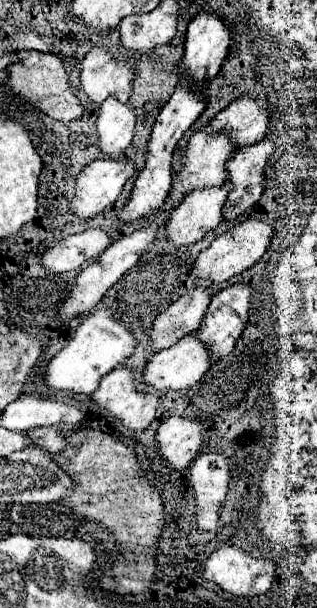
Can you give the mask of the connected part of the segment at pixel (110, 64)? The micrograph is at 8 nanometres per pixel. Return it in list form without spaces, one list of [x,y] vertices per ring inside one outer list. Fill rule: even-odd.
[[[95,47],[81,63],[79,87],[97,105],[107,97],[125,103],[131,93],[131,81],[133,67],[123,59],[115,61],[107,47]]]

